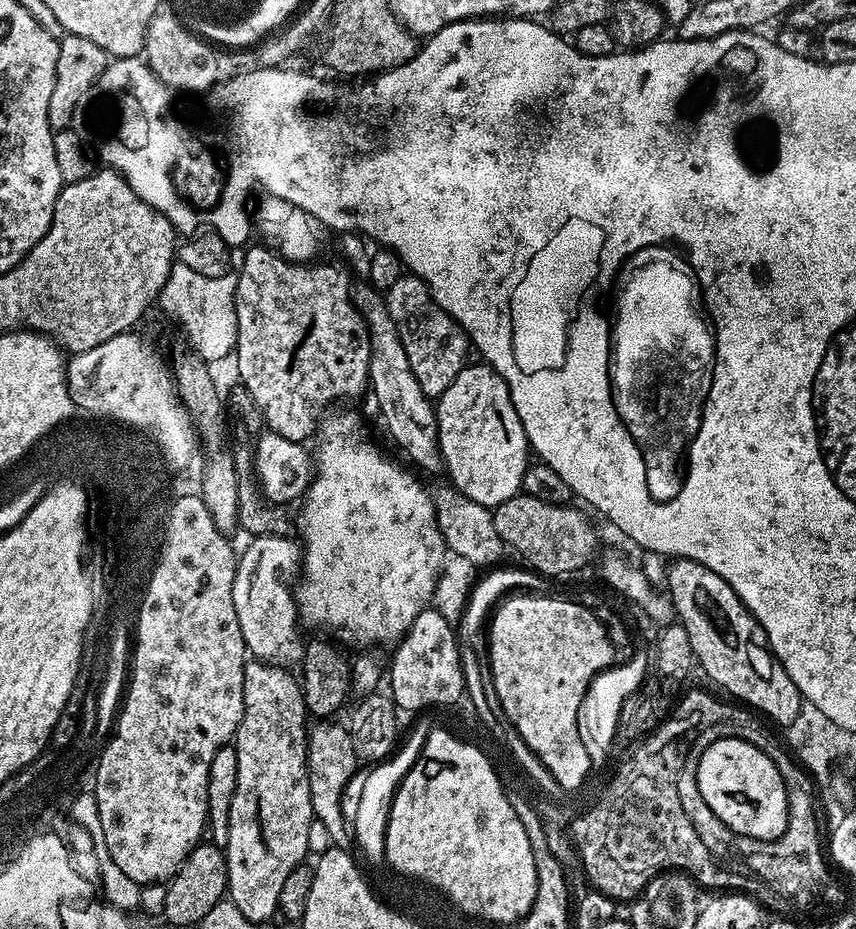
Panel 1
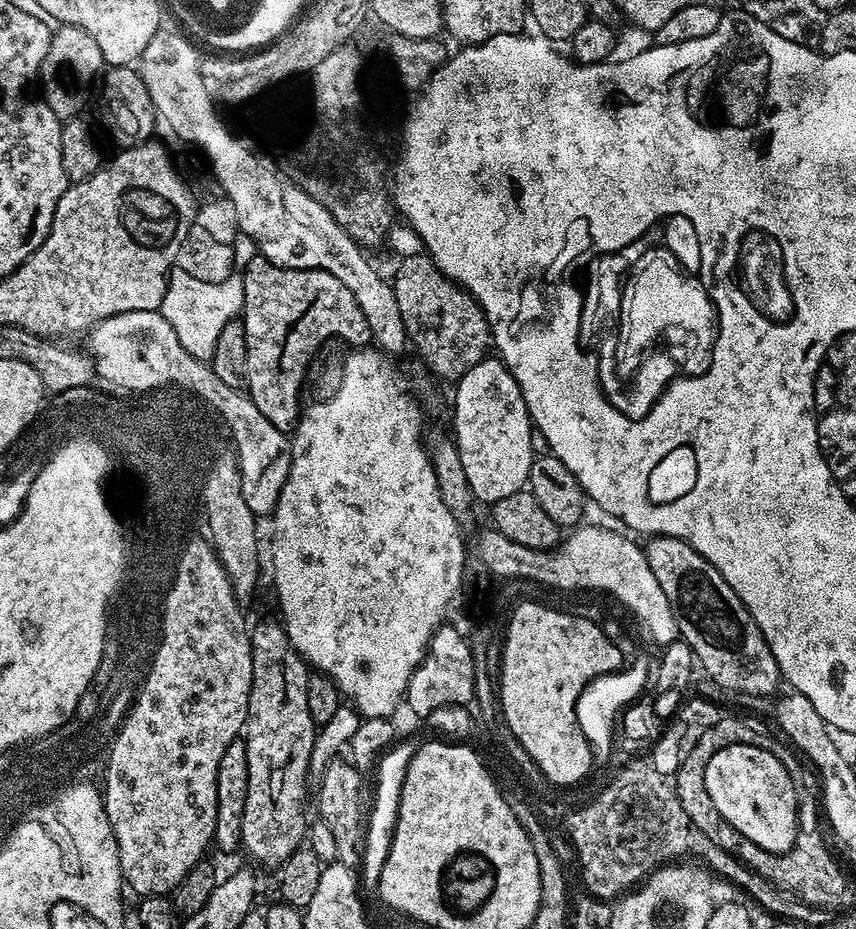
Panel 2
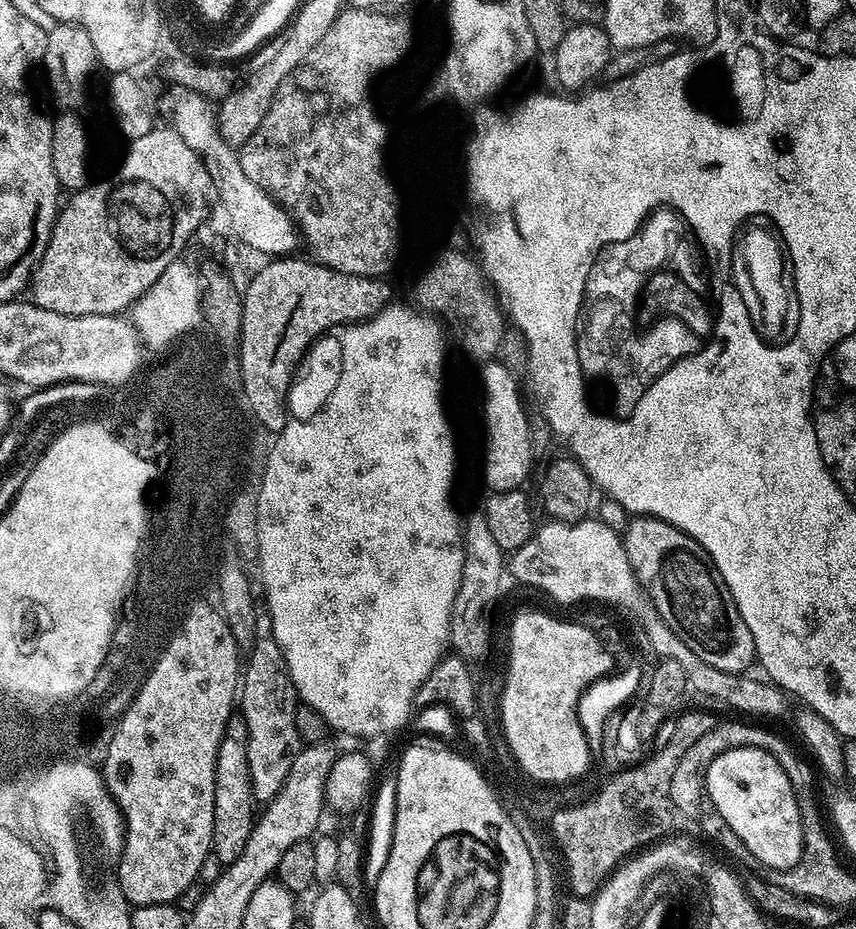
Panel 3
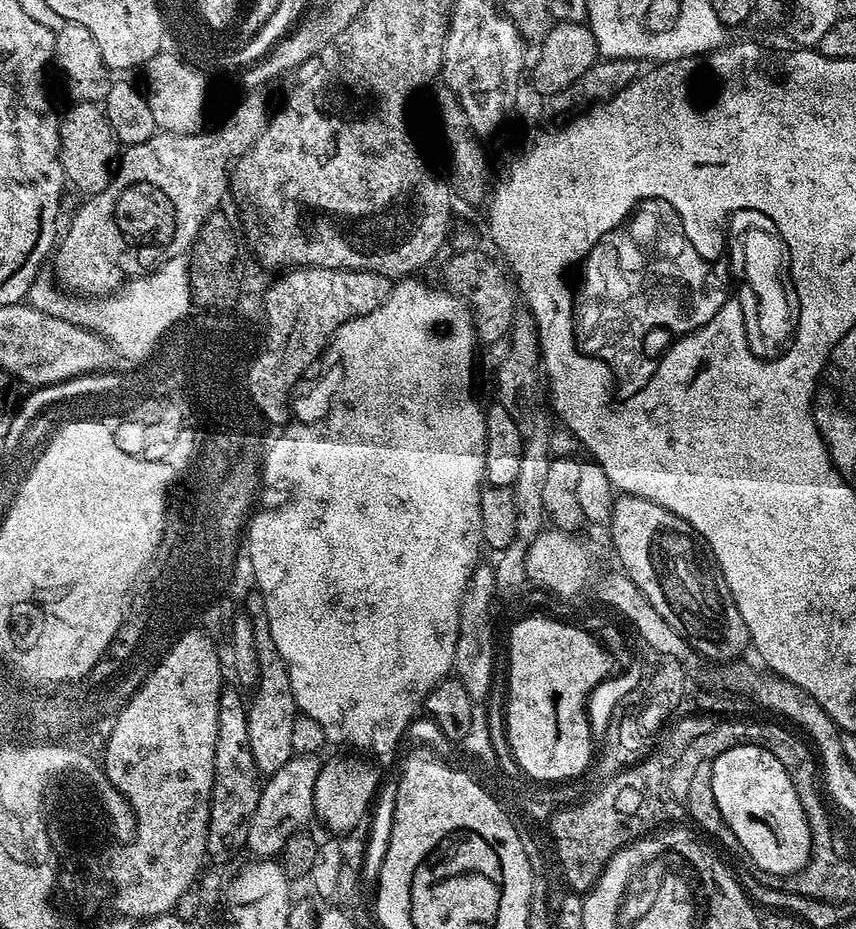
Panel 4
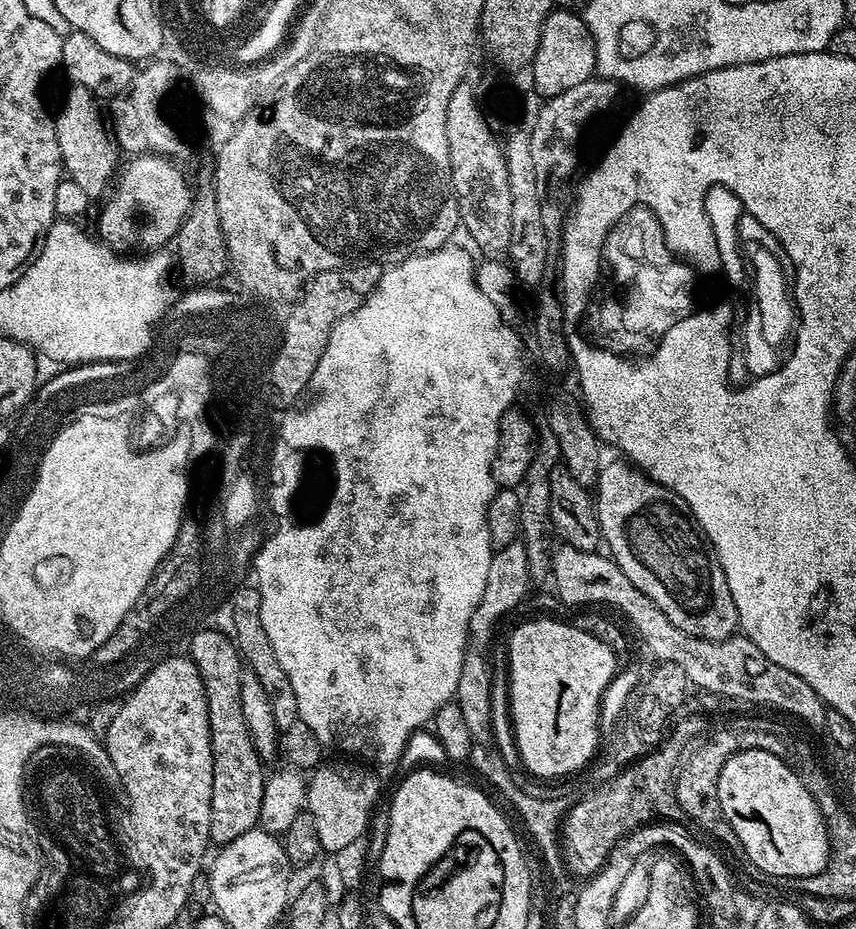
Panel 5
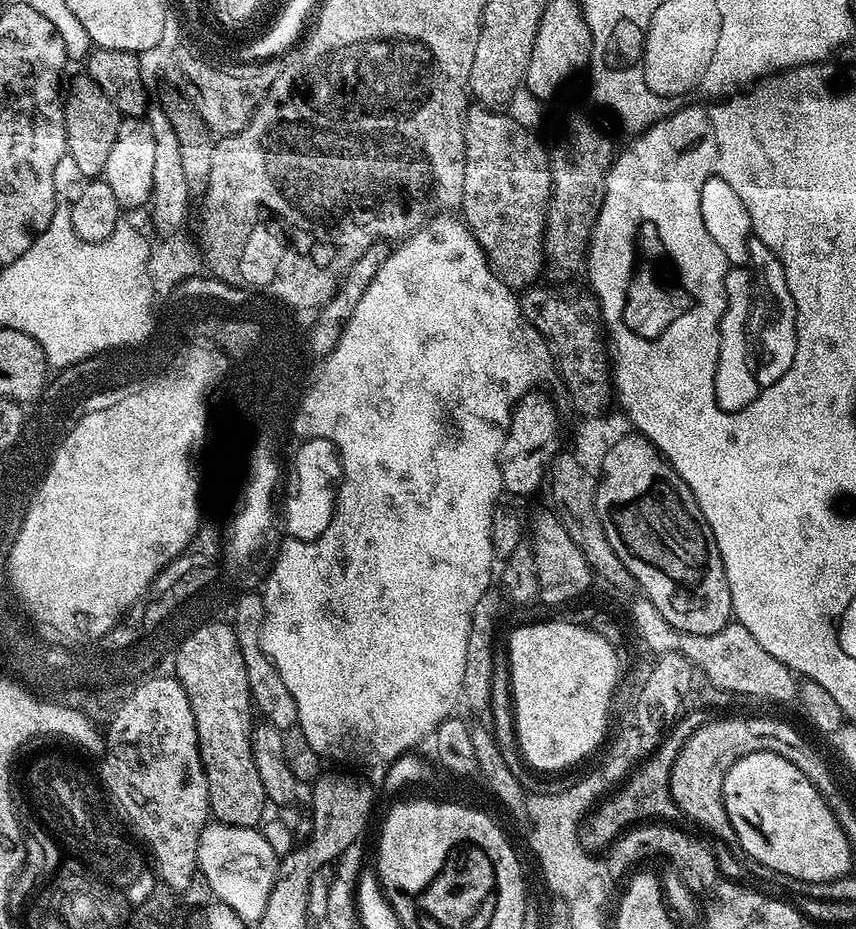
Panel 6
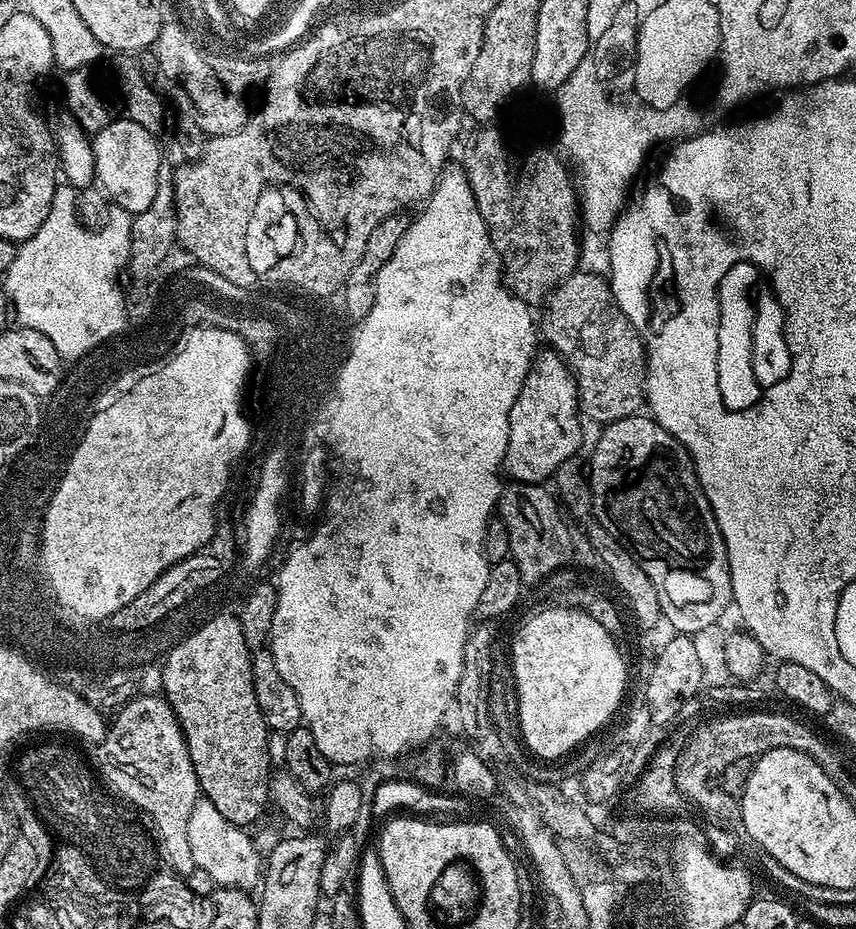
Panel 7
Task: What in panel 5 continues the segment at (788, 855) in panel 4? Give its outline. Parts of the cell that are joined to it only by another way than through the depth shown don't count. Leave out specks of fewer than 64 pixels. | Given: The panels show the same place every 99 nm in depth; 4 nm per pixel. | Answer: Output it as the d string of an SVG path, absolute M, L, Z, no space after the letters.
M746 748L722 766L718 778L722 814L738 834L755 871L782 876L815 876L828 862L828 834L819 806L785 757Z

